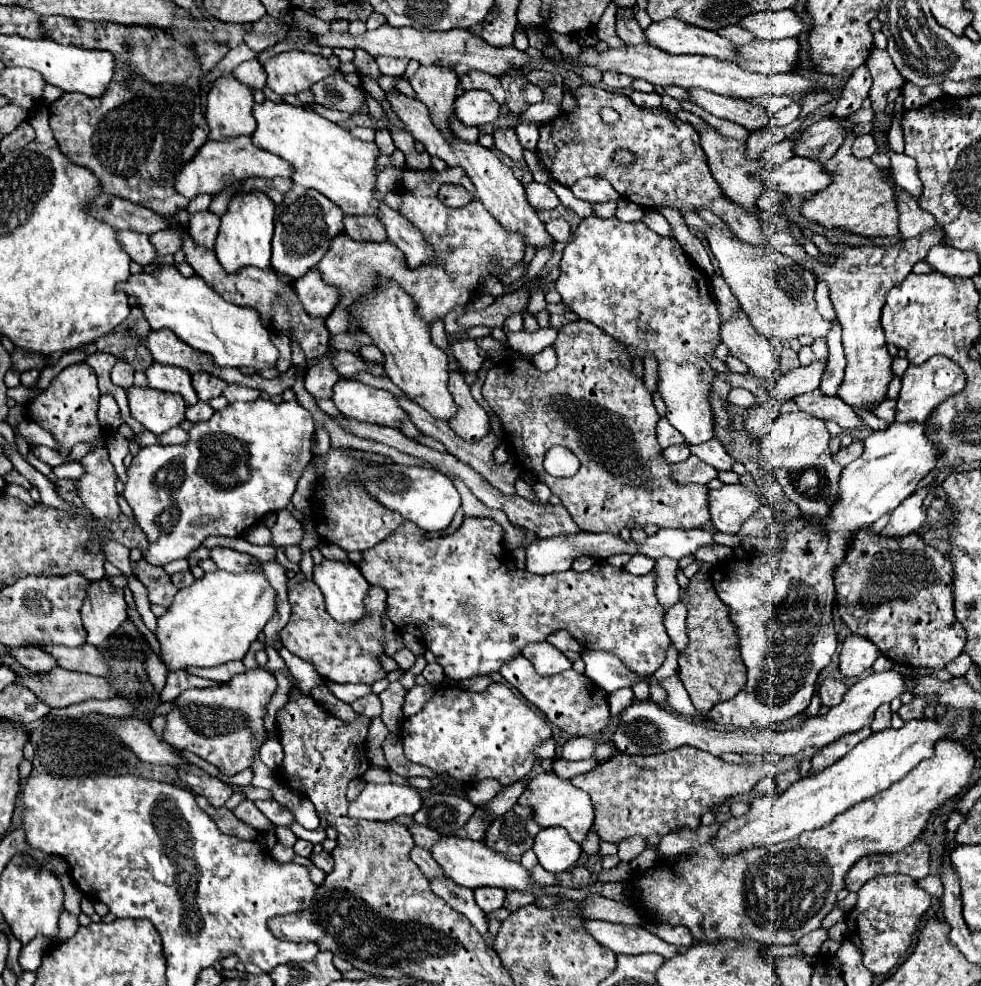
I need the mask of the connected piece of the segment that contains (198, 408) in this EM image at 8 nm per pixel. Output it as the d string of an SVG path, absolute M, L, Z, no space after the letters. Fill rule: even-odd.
M198 401L196 405L188 407L188 411L186 411L186 419L190 419L192 423L198 423L198 421L208 421L208 419L212 417L212 413L214 413L214 409L212 409L208 403Z

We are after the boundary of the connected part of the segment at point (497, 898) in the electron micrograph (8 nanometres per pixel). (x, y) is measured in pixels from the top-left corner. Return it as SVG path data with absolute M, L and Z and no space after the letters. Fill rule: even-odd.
M478 887L474 891L474 897L484 913L494 913L494 911L502 909L502 905L506 901L506 891L500 891L498 887Z

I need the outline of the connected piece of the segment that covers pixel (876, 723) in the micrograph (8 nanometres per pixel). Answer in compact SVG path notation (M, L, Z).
M880 705L874 713L874 721L872 721L872 731L882 731L890 727L890 705Z

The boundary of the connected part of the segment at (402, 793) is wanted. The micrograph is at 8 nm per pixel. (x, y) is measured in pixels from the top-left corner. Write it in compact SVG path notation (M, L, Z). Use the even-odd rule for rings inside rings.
M368 783L350 803L350 815L372 821L392 821L400 815L414 815L420 809L420 795L414 787Z

